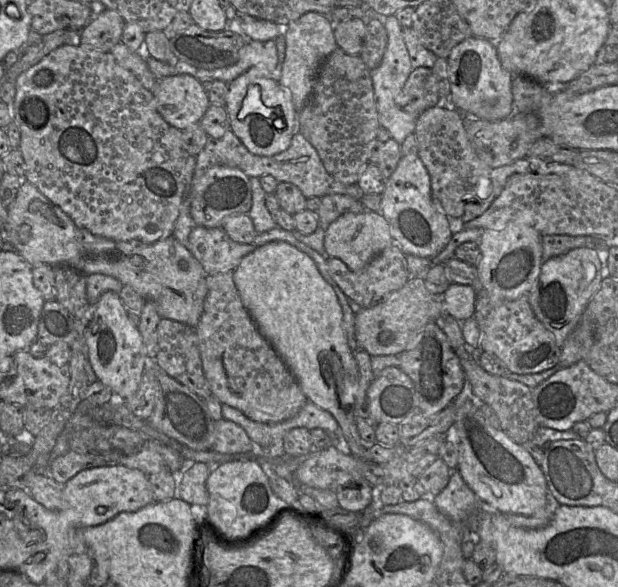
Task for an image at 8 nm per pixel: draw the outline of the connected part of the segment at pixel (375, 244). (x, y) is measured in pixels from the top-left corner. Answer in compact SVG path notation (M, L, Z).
M373 211L342 214L326 228L324 236L325 256L339 258L352 271L364 268L376 255L393 243L388 222L380 212Z

